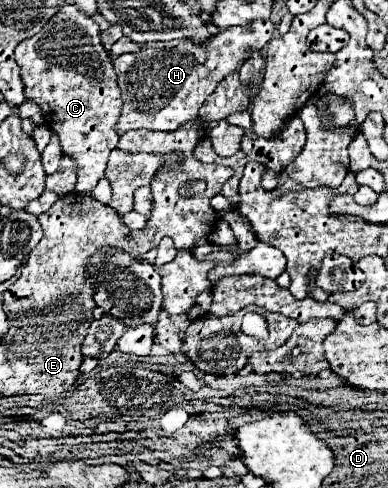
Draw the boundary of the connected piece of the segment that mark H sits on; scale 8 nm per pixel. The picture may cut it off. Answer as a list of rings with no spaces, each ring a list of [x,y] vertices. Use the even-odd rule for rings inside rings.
[[[252,21],[244,27],[232,27],[214,35],[206,45],[188,43],[182,39],[172,49],[142,45],[140,55],[120,55],[114,59],[118,87],[122,91],[122,115],[116,123],[116,133],[124,135],[132,129],[176,131],[186,121],[198,117],[198,109],[208,95],[214,93],[220,79],[238,71],[240,63],[248,59],[252,49],[262,49],[274,35],[272,21]]]

